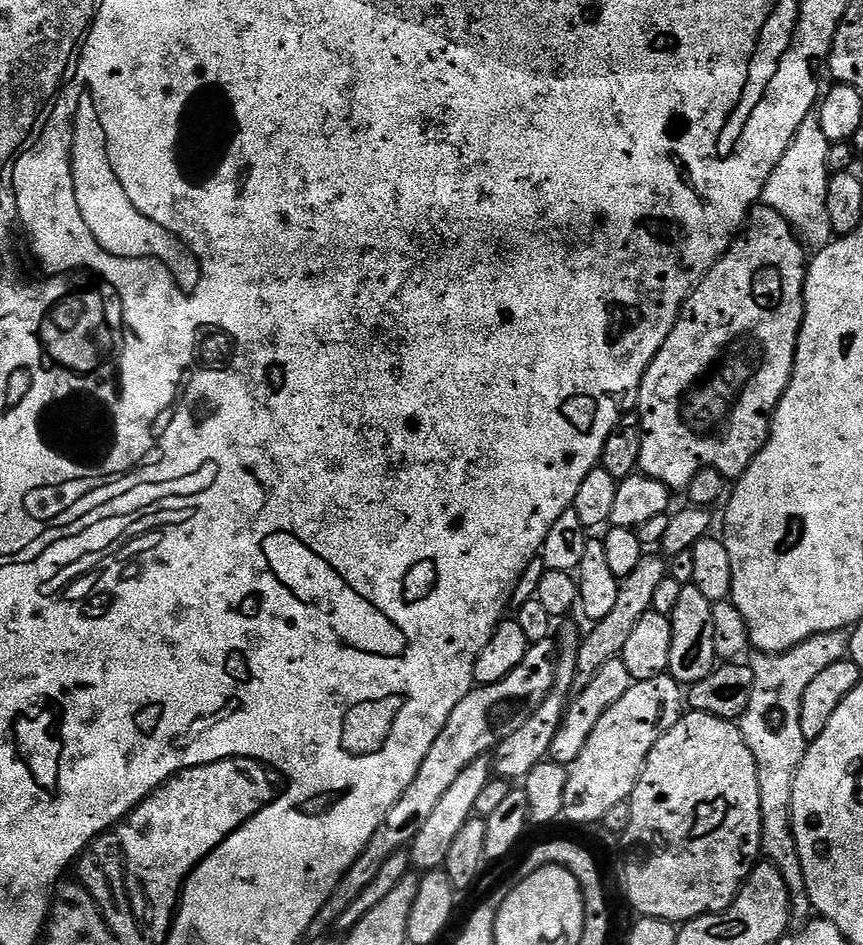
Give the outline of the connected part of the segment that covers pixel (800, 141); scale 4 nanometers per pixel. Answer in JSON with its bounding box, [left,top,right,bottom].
[763,115,834,253]

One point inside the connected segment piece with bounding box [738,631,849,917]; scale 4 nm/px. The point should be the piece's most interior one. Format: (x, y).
(771, 725)

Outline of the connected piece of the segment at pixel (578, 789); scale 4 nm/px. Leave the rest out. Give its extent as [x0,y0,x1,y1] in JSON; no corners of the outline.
[562,674,686,825]

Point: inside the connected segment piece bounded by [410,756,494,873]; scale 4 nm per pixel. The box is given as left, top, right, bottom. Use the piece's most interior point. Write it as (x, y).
(428, 849)

